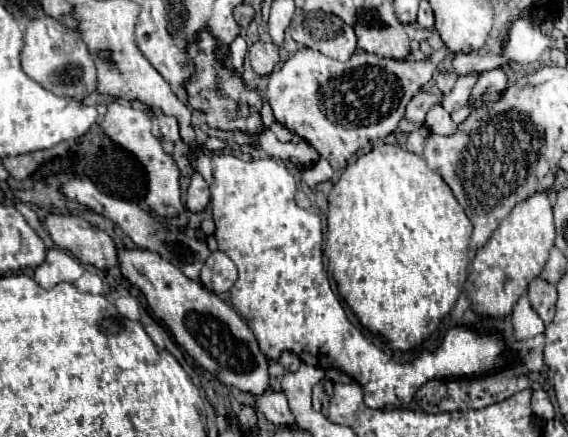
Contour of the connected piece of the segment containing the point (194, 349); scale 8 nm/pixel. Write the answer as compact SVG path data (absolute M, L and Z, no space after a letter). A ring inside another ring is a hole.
M119 250L119 262L123 276L141 290L147 298L149 308L157 318L161 318L177 344L185 348L185 352L205 370L213 372L225 386L235 386L243 392L251 392L261 396L269 386L269 360L259 350L259 344L245 324L245 320L221 298L209 292L201 282L189 280L179 268L173 268L155 252L149 250ZM165 272L165 284L163 284ZM167 272L169 272L169 288L167 288Z

